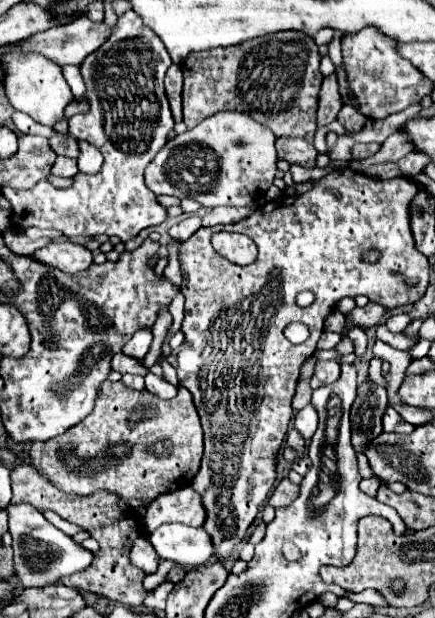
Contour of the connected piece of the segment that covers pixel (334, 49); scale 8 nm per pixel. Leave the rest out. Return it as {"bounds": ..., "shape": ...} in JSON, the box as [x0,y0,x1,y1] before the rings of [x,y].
{"bounds":[329,31,343,65],"shape":[[[335,31],[335,39],[329,45],[329,57],[331,57],[331,61],[335,65],[343,63],[343,57],[341,57],[341,33],[339,31]]]}

